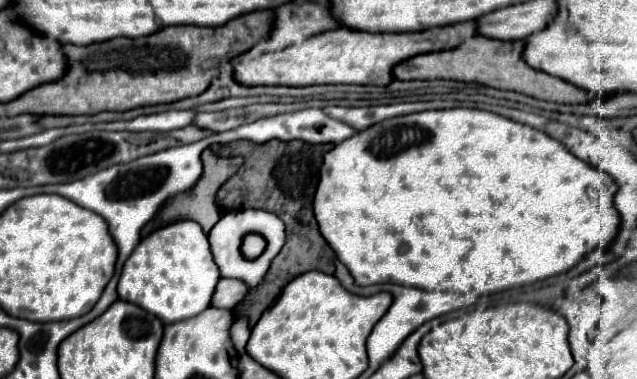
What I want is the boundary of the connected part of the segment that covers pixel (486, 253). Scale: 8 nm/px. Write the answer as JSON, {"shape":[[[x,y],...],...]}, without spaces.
{"shape":[[[453,108],[453,110],[427,110],[405,116],[395,116],[373,124],[355,136],[339,142],[333,150],[323,156],[319,168],[319,184],[313,196],[313,216],[319,224],[321,236],[333,248],[337,258],[349,268],[355,284],[369,286],[379,282],[393,282],[401,286],[413,286],[423,290],[453,290],[453,292],[501,292],[507,288],[525,286],[573,268],[585,254],[595,250],[599,244],[609,242],[619,228],[619,214],[613,208],[613,192],[617,186],[597,168],[583,164],[579,158],[571,156],[551,136],[531,126],[513,122],[499,114],[471,110],[471,108]]]}

